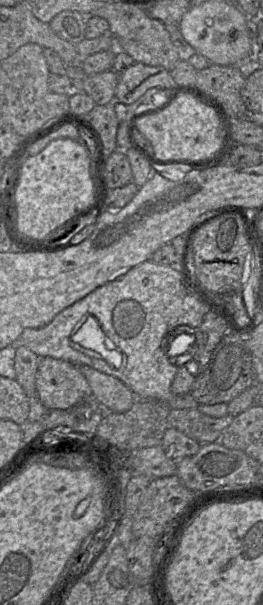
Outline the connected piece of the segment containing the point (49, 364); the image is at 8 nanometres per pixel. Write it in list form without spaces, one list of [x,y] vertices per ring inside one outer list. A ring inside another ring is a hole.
[[[40,359],[36,394],[48,410],[66,410],[84,398],[93,398],[91,387],[79,367],[59,359]]]

